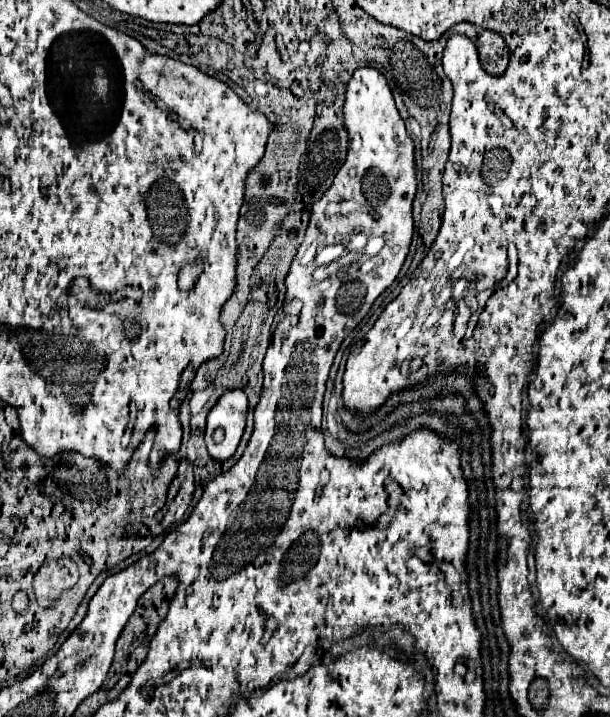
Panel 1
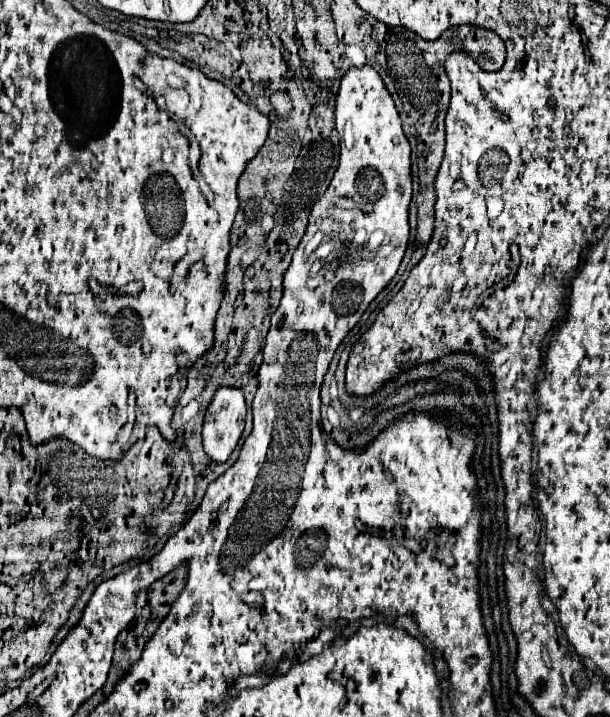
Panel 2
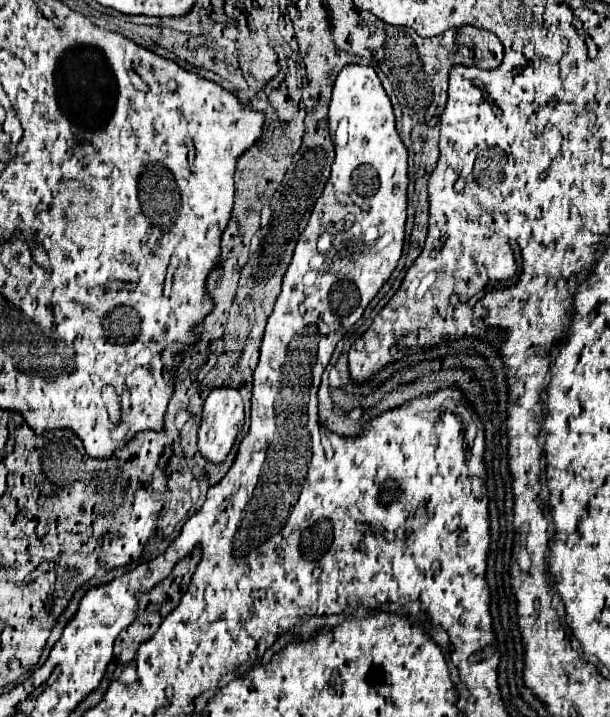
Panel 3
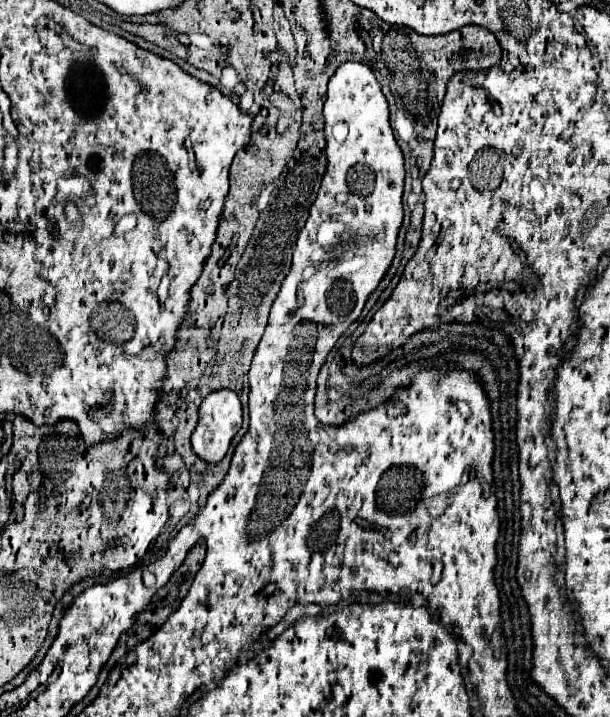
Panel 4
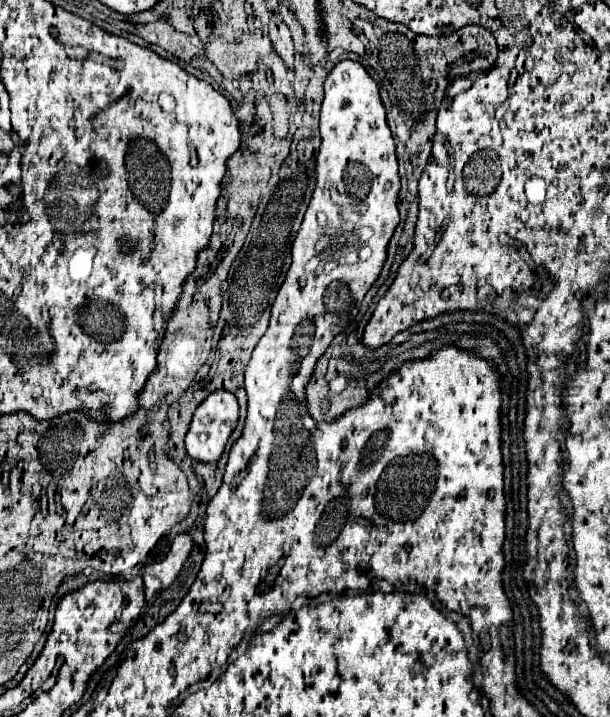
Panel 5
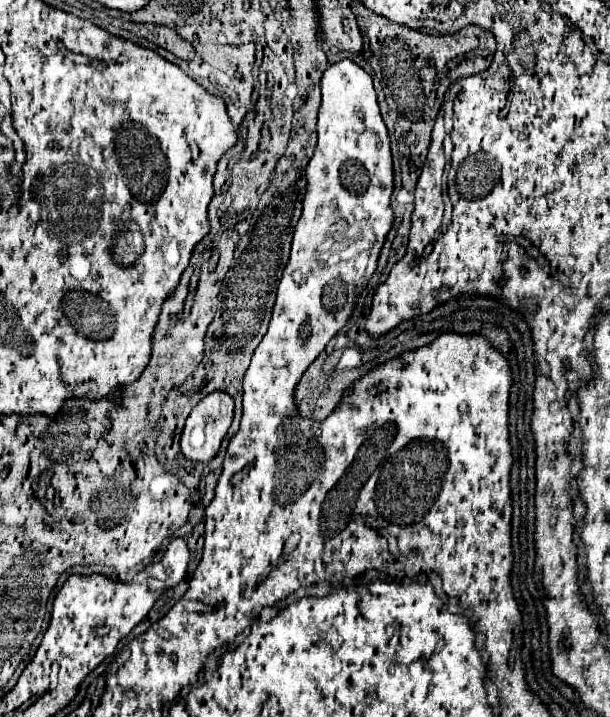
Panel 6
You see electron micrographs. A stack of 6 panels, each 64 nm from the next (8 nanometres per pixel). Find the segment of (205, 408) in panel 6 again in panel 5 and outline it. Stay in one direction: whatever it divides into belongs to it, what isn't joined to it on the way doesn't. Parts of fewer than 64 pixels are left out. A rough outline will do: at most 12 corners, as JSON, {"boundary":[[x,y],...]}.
{"boundary":[[228,390],[212,392],[194,412],[188,456],[216,462],[238,424]]}

